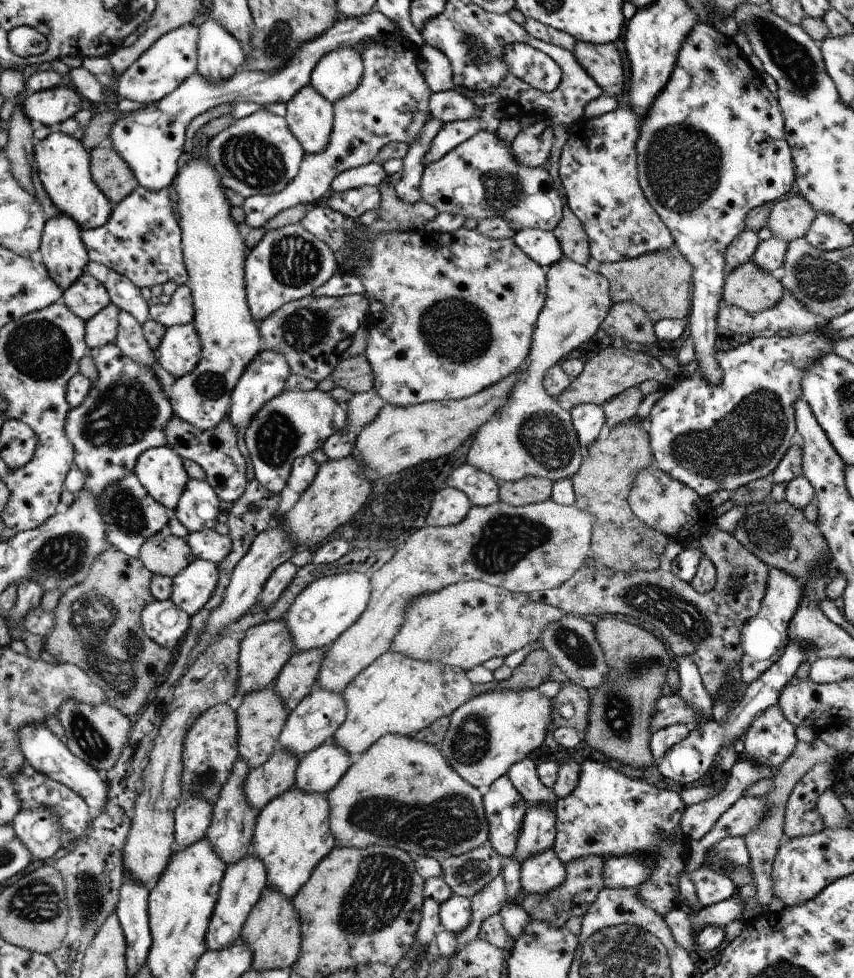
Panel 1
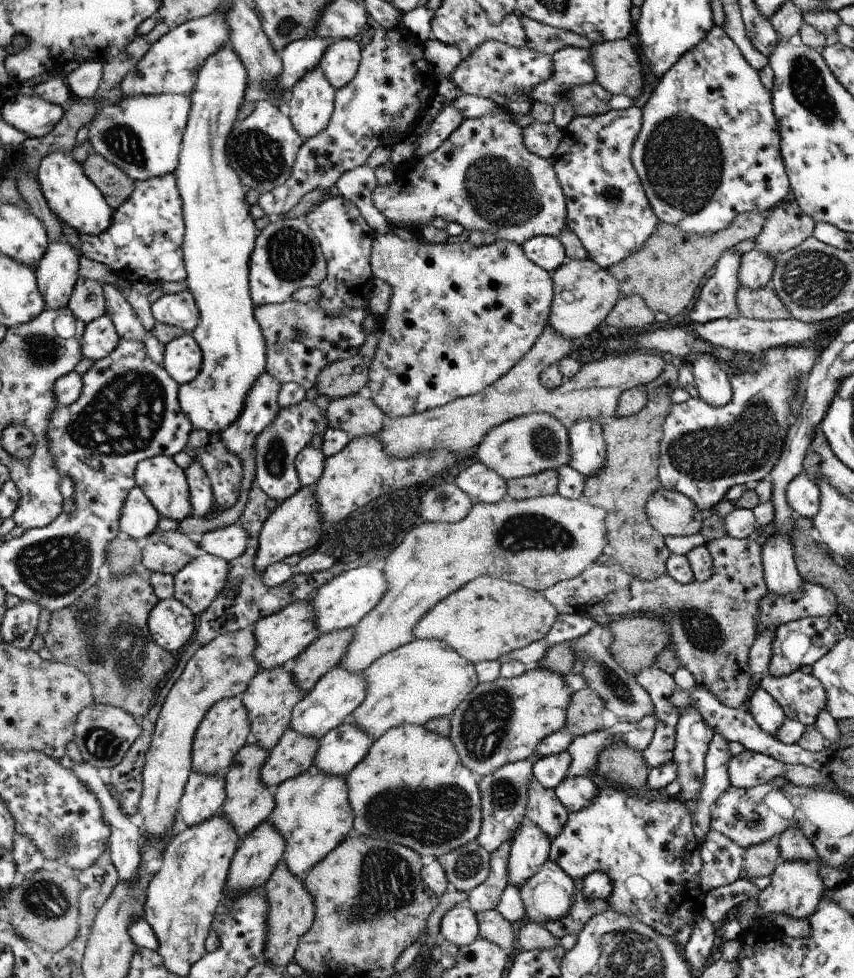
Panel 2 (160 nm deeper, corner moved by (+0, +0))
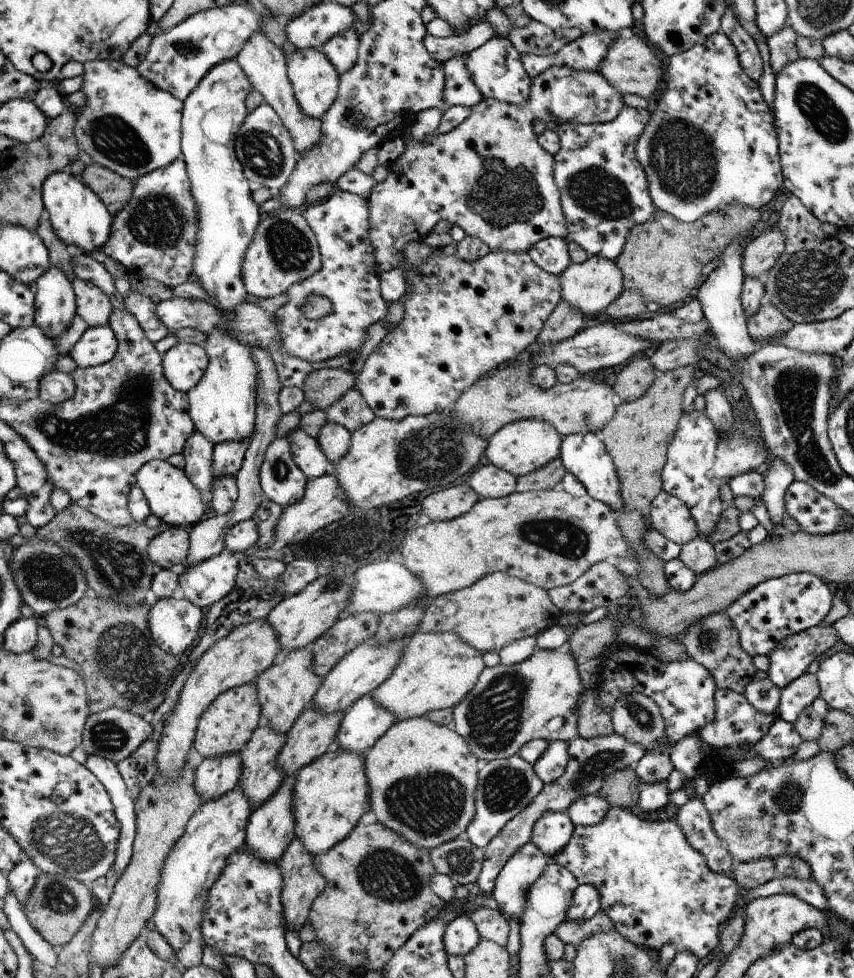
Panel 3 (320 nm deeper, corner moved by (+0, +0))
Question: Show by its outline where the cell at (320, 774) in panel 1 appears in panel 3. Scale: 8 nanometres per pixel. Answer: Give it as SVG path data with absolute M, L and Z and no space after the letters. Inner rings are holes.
M371 693L344 712L335 748L363 753L373 748L397 722L397 715L377 702Z

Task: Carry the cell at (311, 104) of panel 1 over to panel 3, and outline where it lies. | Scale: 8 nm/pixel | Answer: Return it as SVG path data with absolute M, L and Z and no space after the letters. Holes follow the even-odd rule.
M321 48L296 49L295 53L288 57L288 75L297 103L307 117L321 119L337 100L337 94L340 92L340 72Z

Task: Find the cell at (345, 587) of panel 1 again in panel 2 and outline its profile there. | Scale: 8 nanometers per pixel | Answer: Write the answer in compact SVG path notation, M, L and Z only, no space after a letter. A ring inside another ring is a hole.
M364 565L344 571L330 582L323 584L314 596L310 596L317 629L323 635L337 630L355 628L362 618L380 604L388 592L389 578L384 569L380 570L372 565Z

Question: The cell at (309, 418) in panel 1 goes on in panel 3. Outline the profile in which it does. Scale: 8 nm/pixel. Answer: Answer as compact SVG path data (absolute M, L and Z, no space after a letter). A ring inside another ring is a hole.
M288 438L269 444L259 479L266 498L283 506L284 510L304 498L308 477L293 461Z

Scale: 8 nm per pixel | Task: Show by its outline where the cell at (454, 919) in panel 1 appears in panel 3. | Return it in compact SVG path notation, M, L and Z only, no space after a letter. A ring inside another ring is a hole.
M457 916L446 928L444 934L445 951L448 956L466 956L472 952L481 939L472 917Z

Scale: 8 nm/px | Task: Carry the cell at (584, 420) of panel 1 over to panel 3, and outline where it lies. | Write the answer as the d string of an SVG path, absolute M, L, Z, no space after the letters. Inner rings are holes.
M586 433L567 436L564 438L561 446L560 458L565 465L565 469L574 474L586 487L588 495L600 502L606 503L612 512L623 509L621 484L617 470L599 434Z

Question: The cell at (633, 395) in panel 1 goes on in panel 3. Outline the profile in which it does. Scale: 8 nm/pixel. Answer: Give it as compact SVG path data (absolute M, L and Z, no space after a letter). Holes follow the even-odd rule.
M650 352L632 358L617 372L614 387L620 400L628 402L639 399L648 390L657 375Z

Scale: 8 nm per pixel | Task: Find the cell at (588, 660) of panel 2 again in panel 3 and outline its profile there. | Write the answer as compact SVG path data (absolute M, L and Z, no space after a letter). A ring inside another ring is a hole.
M632 691L622 695L610 712L615 732L632 744L639 744L645 754L658 749L657 741L665 736L659 706L650 697Z

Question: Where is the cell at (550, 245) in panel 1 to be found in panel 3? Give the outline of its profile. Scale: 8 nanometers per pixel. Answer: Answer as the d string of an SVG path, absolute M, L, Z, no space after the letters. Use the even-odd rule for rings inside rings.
M548 237L537 242L527 252L542 270L560 276L569 268L572 260L569 258L568 242L560 237Z

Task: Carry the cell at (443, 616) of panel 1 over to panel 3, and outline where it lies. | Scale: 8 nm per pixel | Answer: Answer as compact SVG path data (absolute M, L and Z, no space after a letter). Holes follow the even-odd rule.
M496 571L482 577L472 586L436 598L426 608L419 632L452 631L476 650L499 653L500 649L511 642L539 635L543 630L558 625L561 615L561 610L549 597L547 590L510 573Z

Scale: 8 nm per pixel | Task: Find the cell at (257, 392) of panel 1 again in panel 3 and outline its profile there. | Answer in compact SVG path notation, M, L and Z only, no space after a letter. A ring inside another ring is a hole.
M251 436L240 441L226 441L213 450L213 477L236 476L245 459Z

